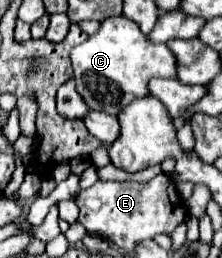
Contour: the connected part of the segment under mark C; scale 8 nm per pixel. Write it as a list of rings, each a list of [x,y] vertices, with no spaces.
[[[114,16],[100,22],[96,34],[88,36],[86,42],[74,46],[70,52],[76,90],[90,110],[100,110],[116,116],[134,98],[148,96],[148,80],[154,76],[174,78],[176,58],[166,44],[154,44],[144,36],[134,22],[126,16]]]

